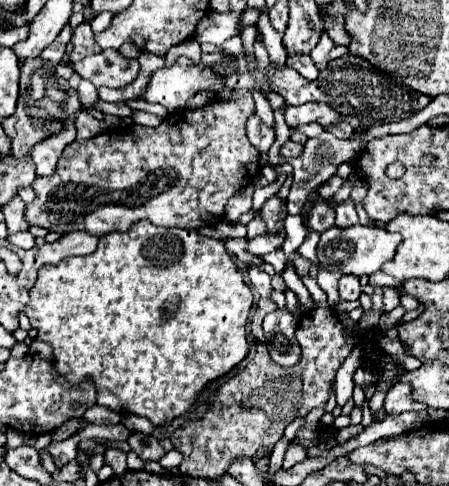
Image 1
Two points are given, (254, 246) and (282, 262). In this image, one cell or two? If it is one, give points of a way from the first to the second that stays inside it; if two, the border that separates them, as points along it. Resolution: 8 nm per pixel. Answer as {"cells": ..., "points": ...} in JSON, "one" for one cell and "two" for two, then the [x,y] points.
{"cells":"two","points":[[255,257],[257,255],[267,254],[273,252],[274,250],[282,249]]}

